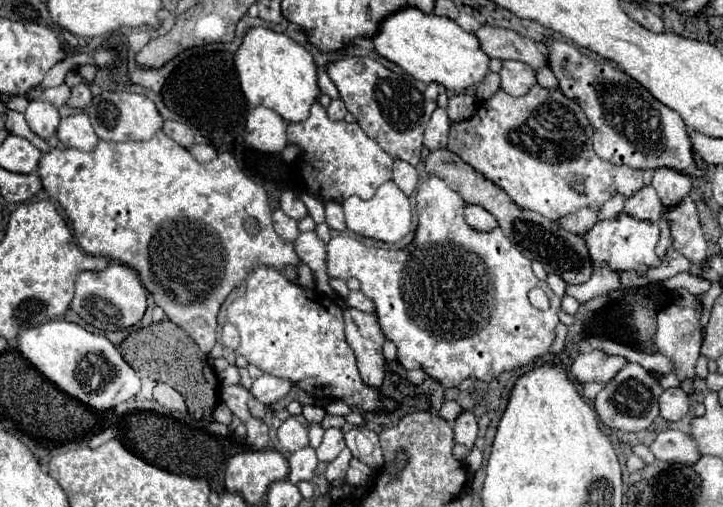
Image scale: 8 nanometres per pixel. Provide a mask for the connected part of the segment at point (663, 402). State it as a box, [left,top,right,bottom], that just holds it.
[659,388,689,422]

